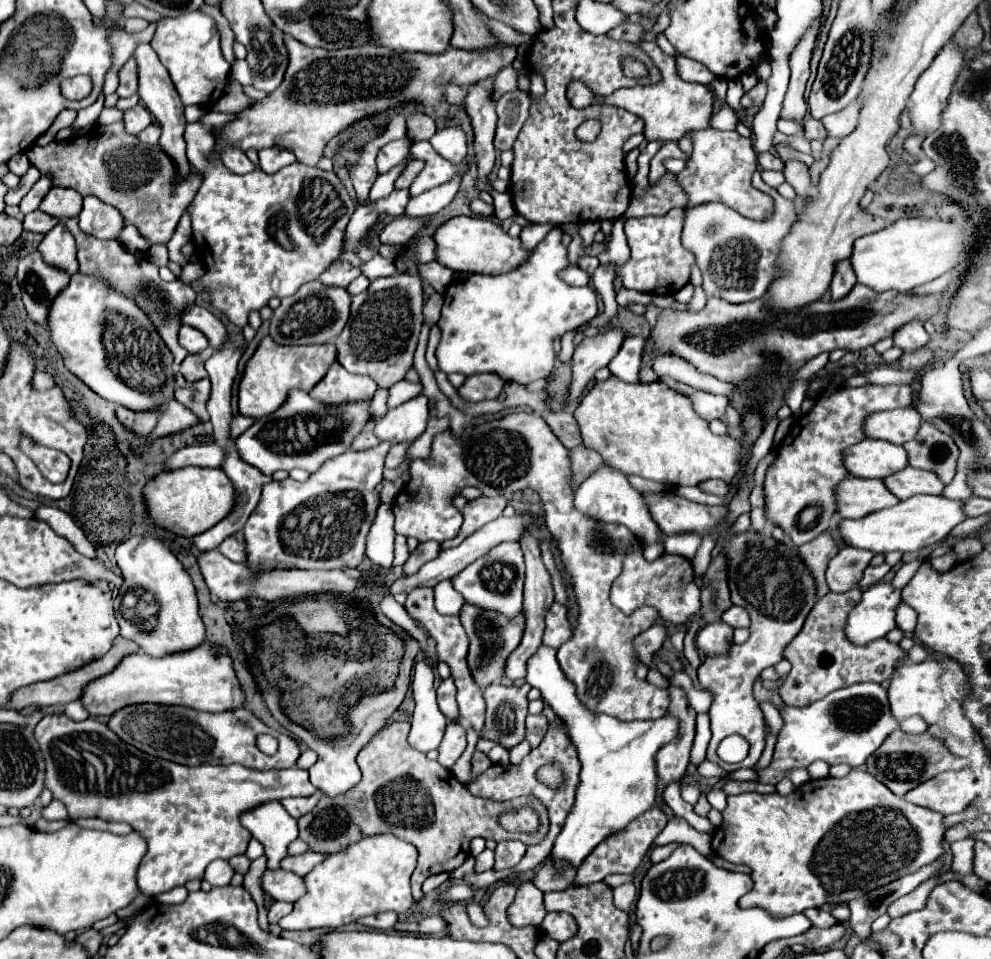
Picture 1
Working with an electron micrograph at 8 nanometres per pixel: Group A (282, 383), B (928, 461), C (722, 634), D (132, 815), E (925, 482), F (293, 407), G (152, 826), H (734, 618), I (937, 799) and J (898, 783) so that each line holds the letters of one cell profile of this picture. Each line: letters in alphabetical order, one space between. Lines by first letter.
A
B
C
D G
E
F
H
I
J

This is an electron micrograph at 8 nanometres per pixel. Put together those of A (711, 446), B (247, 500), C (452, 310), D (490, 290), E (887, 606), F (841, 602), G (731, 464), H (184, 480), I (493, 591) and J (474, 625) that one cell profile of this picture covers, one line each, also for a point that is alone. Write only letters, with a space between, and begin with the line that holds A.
A G
B
C D
E
F
H
I
J

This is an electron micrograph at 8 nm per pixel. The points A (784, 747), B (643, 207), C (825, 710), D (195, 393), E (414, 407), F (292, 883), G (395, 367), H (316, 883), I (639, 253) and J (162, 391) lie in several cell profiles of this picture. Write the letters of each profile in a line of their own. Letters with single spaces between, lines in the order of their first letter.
A C
B
D
E
F
G
H
I
J

